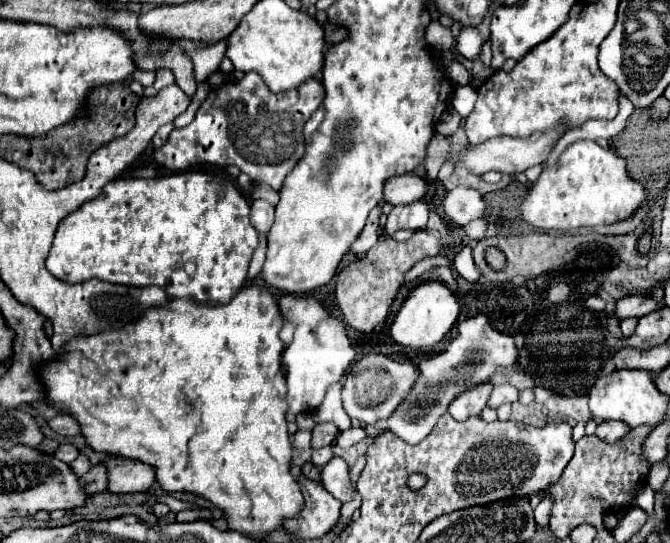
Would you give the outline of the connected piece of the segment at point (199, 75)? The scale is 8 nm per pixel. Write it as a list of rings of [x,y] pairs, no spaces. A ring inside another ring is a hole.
[[[180,40],[182,48],[194,62],[194,76],[196,82],[204,82],[210,74],[214,74],[220,68],[220,62],[226,54],[226,42],[220,40],[214,46],[200,46],[198,42]]]

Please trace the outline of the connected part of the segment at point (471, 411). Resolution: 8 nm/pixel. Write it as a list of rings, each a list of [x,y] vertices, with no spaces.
[[[480,384],[472,390],[466,390],[462,392],[448,408],[448,412],[452,414],[454,420],[458,422],[464,422],[466,418],[472,418],[472,416],[478,416],[484,408],[486,408],[486,402],[488,402],[488,396],[492,392],[492,384]]]

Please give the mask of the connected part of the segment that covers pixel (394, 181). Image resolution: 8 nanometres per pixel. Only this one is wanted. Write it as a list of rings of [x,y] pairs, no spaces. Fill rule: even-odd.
[[[416,172],[394,176],[384,186],[384,202],[398,206],[398,204],[410,204],[422,200],[428,194],[428,186],[430,182],[426,180],[426,176],[420,178],[416,176]]]

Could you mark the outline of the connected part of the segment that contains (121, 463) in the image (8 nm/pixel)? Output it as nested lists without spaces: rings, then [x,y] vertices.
[[[106,458],[100,464],[108,470],[108,492],[134,494],[144,492],[154,484],[154,468],[142,462],[130,462],[124,458]]]

